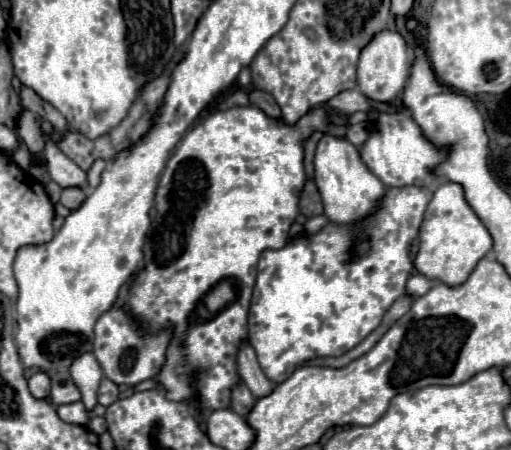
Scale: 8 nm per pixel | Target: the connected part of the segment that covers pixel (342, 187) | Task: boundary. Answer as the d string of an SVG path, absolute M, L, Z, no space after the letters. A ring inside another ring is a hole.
M324 134L316 146L314 154L314 182L320 190L324 202L324 214L332 222L354 222L356 218L370 214L384 194L384 184L364 166L358 148L346 138Z

